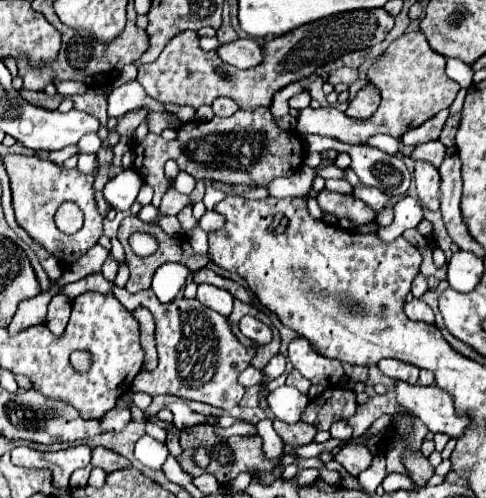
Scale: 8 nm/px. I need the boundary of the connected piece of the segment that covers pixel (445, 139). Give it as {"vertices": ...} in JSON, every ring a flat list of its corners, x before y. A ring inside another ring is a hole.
{"vertices":[[457,115,457,117,449,117,449,121,447,121,445,127,443,127,443,133,441,133,439,141,445,143,447,147,453,147,453,137,455,137,455,131,457,131,457,125,459,125,459,119,461,119,461,115]]}

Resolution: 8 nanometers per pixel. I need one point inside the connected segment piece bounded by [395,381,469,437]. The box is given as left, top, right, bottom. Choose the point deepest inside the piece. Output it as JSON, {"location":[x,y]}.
{"location":[434,407]}

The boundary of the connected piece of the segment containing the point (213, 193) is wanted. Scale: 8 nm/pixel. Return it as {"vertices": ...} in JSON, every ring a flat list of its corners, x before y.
{"vertices":[[204,179,204,183,208,186,208,193,205,193,203,202,207,210,211,211,214,209,214,206,223,200,227,195,233,194,237,195,238,193,232,191,231,193,224,193,223,191,212,189,212,182,209,179]]}

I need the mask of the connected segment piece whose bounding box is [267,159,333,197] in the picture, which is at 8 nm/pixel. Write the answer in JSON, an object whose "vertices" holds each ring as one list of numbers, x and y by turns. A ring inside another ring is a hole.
{"vertices":[[323,159,319,167,301,165,301,169,297,173,293,173,291,177,281,177,277,181,271,181,271,185,267,189,273,197,303,197,311,191,313,179,317,177,317,171,325,169,329,165,333,165,333,163,327,159]]}

